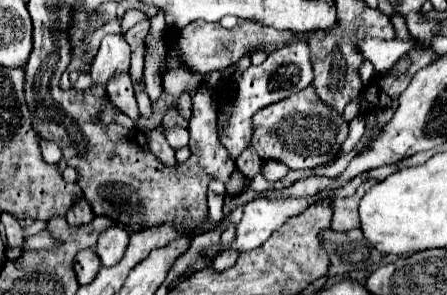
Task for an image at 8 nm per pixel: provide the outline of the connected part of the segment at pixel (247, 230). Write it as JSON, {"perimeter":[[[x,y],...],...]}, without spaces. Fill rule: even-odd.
{"perimeter":[[[328,193],[316,197],[300,197],[300,199],[284,199],[284,201],[266,201],[258,199],[244,207],[242,223],[236,227],[236,243],[232,249],[250,251],[260,247],[270,233],[274,233],[290,215],[298,215],[306,203],[314,203],[314,199],[324,199]]]}

